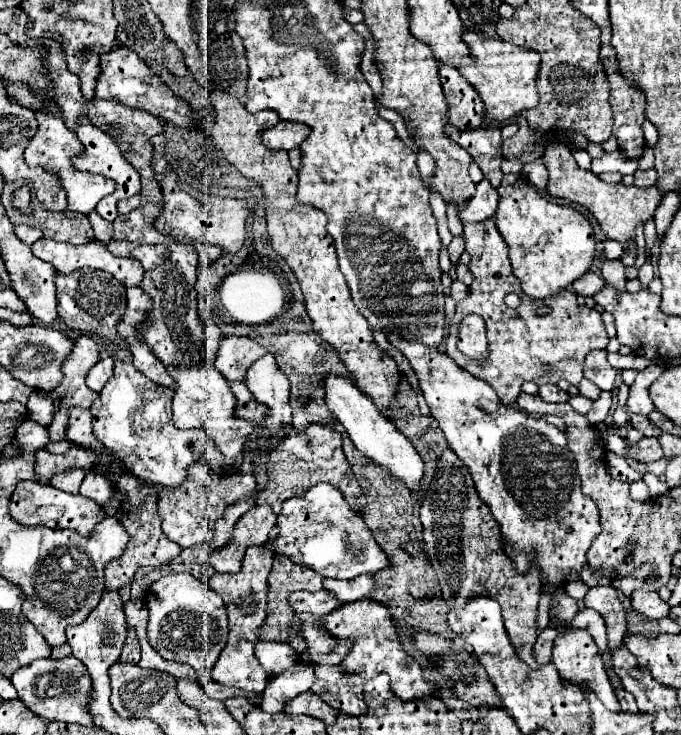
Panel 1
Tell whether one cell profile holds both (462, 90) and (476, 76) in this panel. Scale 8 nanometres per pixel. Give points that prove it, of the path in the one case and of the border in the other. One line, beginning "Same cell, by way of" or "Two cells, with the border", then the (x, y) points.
Two cells, with the border (458, 68), (460, 75), (476, 89), (480, 99), (484, 102), (485, 116)

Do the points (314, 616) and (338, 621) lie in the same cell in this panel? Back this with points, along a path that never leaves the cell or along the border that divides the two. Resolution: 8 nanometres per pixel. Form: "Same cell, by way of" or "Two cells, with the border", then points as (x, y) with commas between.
Two cells, with the border (327, 619), (328, 615), (331, 615), (336, 609), (338, 609), (338, 607), (340, 607), (340, 605), (342, 605), (342, 603)

